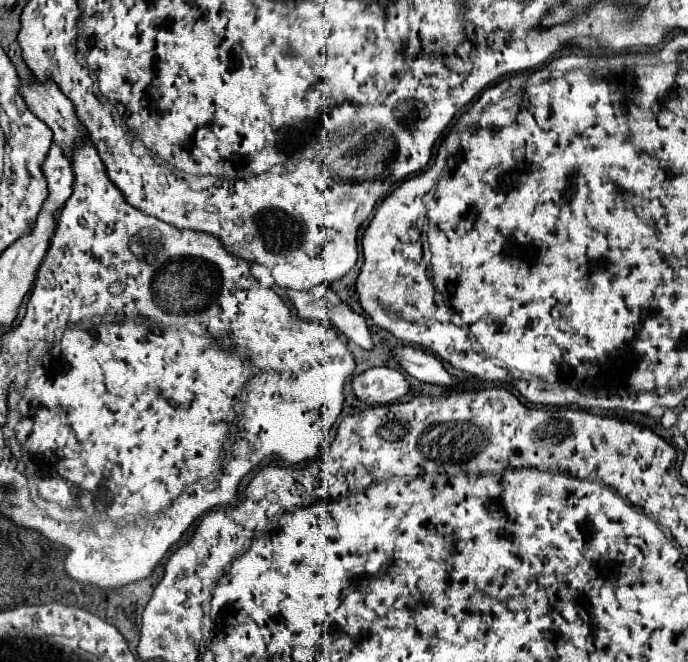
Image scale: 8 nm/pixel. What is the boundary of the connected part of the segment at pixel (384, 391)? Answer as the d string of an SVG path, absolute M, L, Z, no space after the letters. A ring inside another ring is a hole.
M374 367L352 379L352 391L366 405L388 405L408 393L408 381L398 369Z

